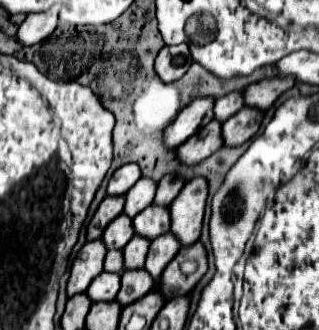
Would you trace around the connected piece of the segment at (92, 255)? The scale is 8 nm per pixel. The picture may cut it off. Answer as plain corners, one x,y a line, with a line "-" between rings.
103,239
87,241
81,247
77,259
71,265
71,279
67,285
67,295
77,295
77,293
87,291
91,279
103,271
105,253
107,253
107,247
105,247

